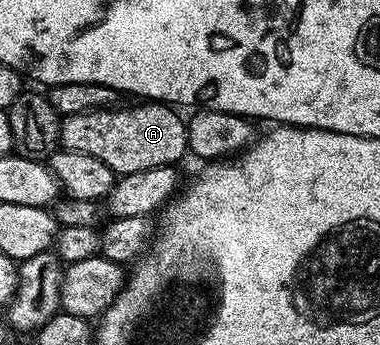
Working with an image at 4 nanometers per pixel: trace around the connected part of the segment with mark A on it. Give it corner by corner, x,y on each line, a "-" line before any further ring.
141,101
138,104
138,107
114,105
100,111
64,116
60,146
67,151
99,157
99,161
111,168
117,177
139,173
143,169
180,164
189,146
186,120
180,119
172,106
160,101

